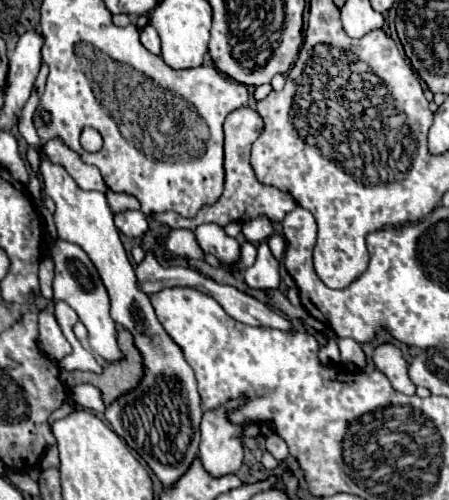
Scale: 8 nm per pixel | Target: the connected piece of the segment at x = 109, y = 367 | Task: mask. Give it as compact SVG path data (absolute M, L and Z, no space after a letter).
M122 328L118 332L118 344L120 344L120 350L126 354L126 358L122 362L106 364L102 374L68 372L68 378L72 378L72 382L76 382L76 374L78 374L78 384L90 382L96 388L100 388L106 406L112 404L116 398L120 398L120 394L126 394L128 390L134 390L138 386L140 378L144 376L144 364L142 364L140 352L136 350L134 338L128 330Z

